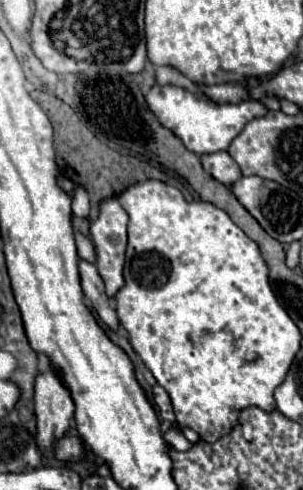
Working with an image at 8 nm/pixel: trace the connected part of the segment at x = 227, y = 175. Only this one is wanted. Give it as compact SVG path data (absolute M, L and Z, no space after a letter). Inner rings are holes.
M227 151L205 153L205 155L201 155L201 163L203 163L203 169L223 185L231 185L241 177L239 165L231 159L231 155Z

